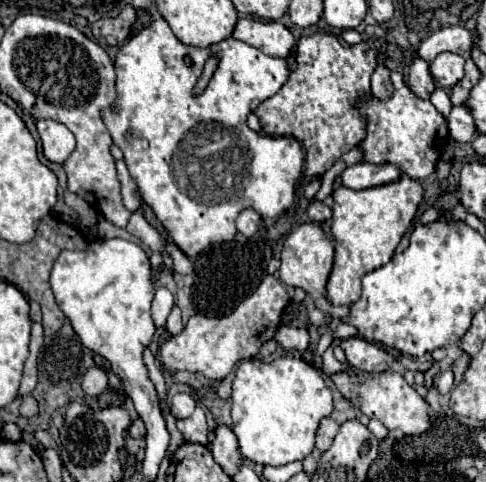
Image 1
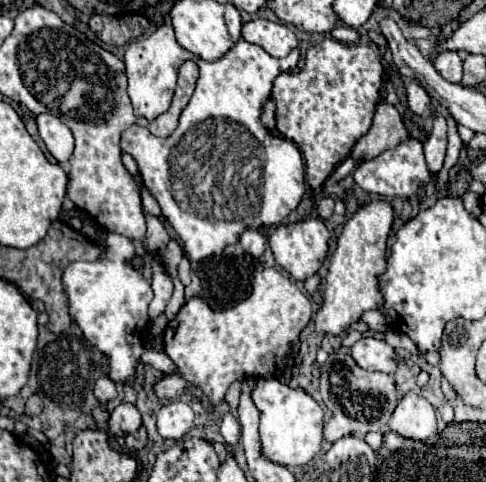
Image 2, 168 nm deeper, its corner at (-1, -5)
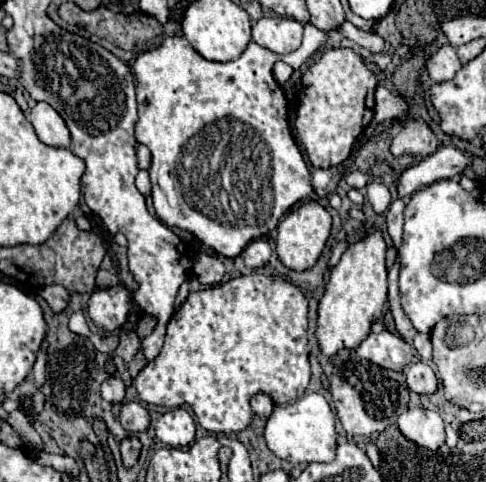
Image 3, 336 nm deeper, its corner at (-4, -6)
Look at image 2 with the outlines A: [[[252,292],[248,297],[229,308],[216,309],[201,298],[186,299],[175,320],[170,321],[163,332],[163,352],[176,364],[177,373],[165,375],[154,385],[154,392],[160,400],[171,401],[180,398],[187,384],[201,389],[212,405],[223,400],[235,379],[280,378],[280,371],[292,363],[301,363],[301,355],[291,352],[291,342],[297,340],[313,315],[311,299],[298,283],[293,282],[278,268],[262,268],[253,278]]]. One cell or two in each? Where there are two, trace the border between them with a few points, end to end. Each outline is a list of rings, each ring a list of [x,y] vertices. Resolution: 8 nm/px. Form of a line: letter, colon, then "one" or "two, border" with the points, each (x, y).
A: one

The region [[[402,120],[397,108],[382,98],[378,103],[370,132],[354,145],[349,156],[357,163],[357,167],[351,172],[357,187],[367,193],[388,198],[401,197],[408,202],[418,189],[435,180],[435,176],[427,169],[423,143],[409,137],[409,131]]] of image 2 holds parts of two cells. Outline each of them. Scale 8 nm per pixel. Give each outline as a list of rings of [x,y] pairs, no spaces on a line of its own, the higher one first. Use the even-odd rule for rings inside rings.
[[[382,98],[378,103],[370,132],[354,145],[349,156],[360,164],[404,143],[410,137],[402,120],[397,108]]]
[[[408,138],[404,143],[396,145],[393,149],[387,149],[370,161],[357,164],[351,172],[355,184],[367,193],[376,193],[384,197],[401,197],[408,202],[412,199],[418,189],[423,188],[427,183],[435,180],[435,176],[427,169],[423,153],[423,143],[418,139]]]

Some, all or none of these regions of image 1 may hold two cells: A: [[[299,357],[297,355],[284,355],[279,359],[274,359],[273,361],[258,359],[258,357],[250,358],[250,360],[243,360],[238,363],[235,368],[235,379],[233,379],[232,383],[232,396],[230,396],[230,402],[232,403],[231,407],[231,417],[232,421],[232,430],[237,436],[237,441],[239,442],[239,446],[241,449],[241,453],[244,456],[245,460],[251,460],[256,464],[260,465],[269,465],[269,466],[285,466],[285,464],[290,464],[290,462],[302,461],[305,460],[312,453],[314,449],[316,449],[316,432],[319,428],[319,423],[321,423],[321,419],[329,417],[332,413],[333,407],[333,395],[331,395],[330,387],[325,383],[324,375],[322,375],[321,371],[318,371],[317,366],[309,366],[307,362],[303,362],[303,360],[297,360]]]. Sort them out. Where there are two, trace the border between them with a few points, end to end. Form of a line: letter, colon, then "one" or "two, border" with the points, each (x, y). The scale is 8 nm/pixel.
A: one

